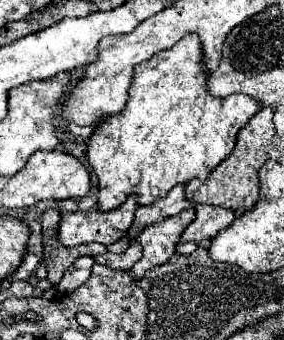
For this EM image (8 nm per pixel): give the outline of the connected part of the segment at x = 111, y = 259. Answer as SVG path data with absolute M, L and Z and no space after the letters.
M135 241L133 247L129 247L129 249L127 249L125 253L121 253L121 255L103 253L103 255L95 255L93 259L95 259L95 263L99 263L99 265L111 267L113 271L125 271L125 269L131 269L131 267L141 259L141 247L139 247L139 243Z

